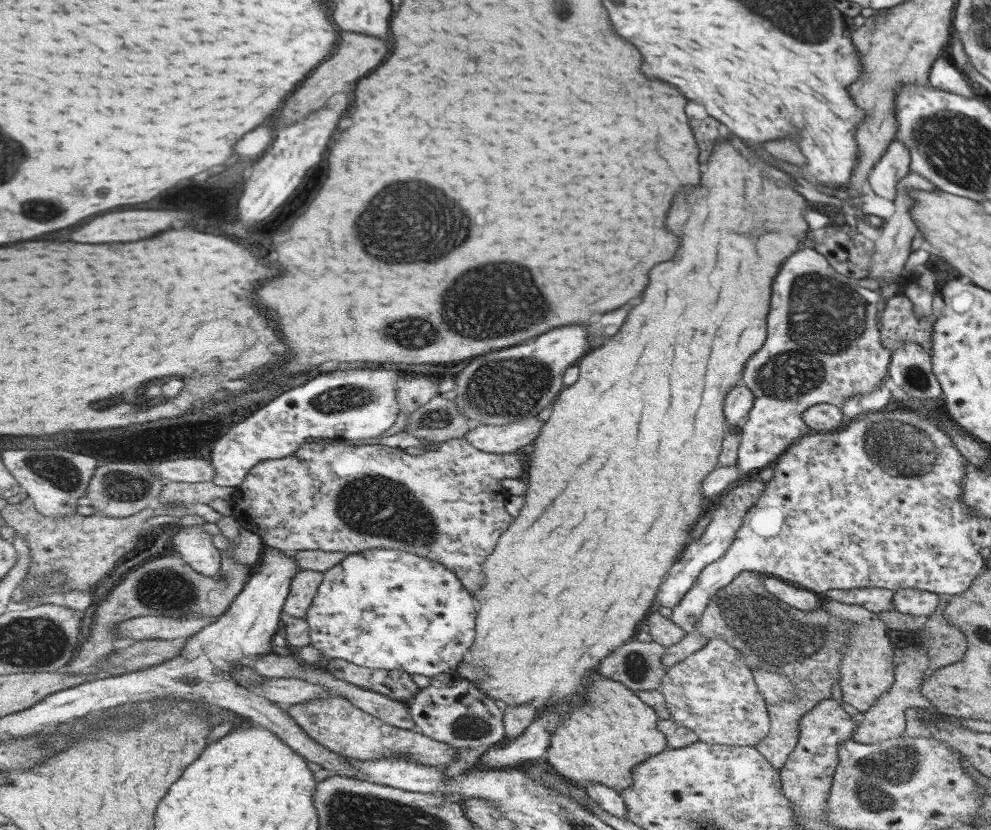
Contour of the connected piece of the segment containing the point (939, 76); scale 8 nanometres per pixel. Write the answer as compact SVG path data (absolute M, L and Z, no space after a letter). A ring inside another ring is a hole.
M948 56L940 58L933 64L929 73L929 82L931 86L941 90L952 92L967 98L973 97L969 80L963 72L957 70Z

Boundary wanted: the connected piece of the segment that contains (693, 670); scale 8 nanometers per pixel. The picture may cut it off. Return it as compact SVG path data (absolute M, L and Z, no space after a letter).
M707 639L703 648L696 650L681 662L667 667L657 690L663 696L669 719L691 730L701 742L754 747L771 732L771 717L768 715L767 704L756 686L754 672L744 661L743 653L723 639Z

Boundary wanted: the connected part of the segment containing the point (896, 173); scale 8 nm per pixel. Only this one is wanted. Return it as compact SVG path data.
M893 140L876 166L875 178L871 181L874 194L893 202L897 181L910 172L909 163L908 150L898 140Z

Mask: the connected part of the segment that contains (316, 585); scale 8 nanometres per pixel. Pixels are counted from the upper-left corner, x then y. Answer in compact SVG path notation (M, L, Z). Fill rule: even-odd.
M316 570L298 572L290 586L290 593L284 606L285 614L305 619L323 581L322 572Z

